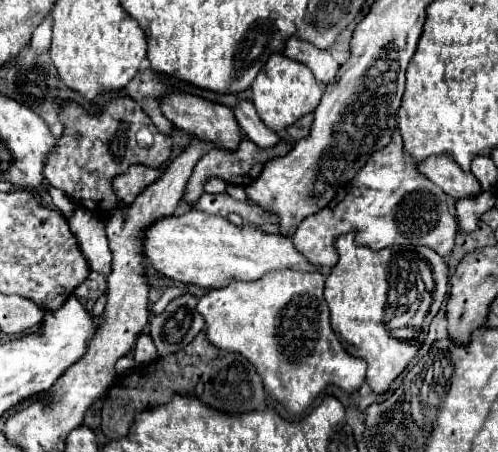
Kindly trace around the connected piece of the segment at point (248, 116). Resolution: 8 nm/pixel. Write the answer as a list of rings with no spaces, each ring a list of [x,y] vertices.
[[[247,100],[239,102],[239,106],[233,112],[235,112],[235,118],[237,118],[239,126],[243,128],[245,136],[251,142],[255,142],[261,148],[273,148],[275,144],[279,144],[279,140],[281,140],[279,134],[275,134],[273,130],[269,130],[261,122],[261,118],[257,116],[257,112],[255,112],[255,108],[253,108],[251,102],[247,102]]]

